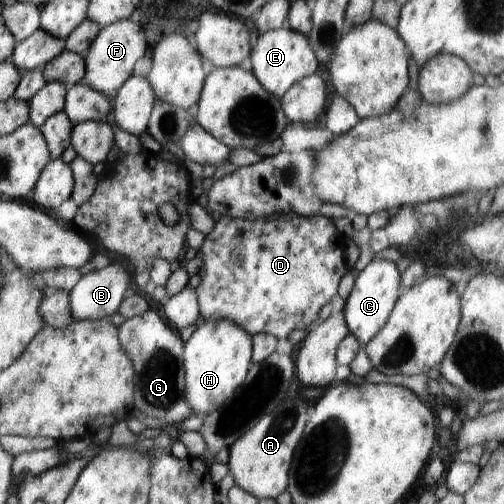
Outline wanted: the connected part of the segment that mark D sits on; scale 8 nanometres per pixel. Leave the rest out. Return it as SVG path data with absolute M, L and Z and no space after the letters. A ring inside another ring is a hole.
M281 213L272 219L233 219L218 217L214 232L204 239L201 283L197 288L201 313L206 321L228 319L250 336L270 335L286 338L294 330L307 332L318 312L336 294L340 280L348 272L345 250L348 237L338 231L334 219L325 216L303 217Z

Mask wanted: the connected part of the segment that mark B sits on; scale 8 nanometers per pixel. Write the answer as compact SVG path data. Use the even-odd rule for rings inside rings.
M120 261L108 268L90 273L71 292L72 308L78 321L95 321L120 313L134 277Z

